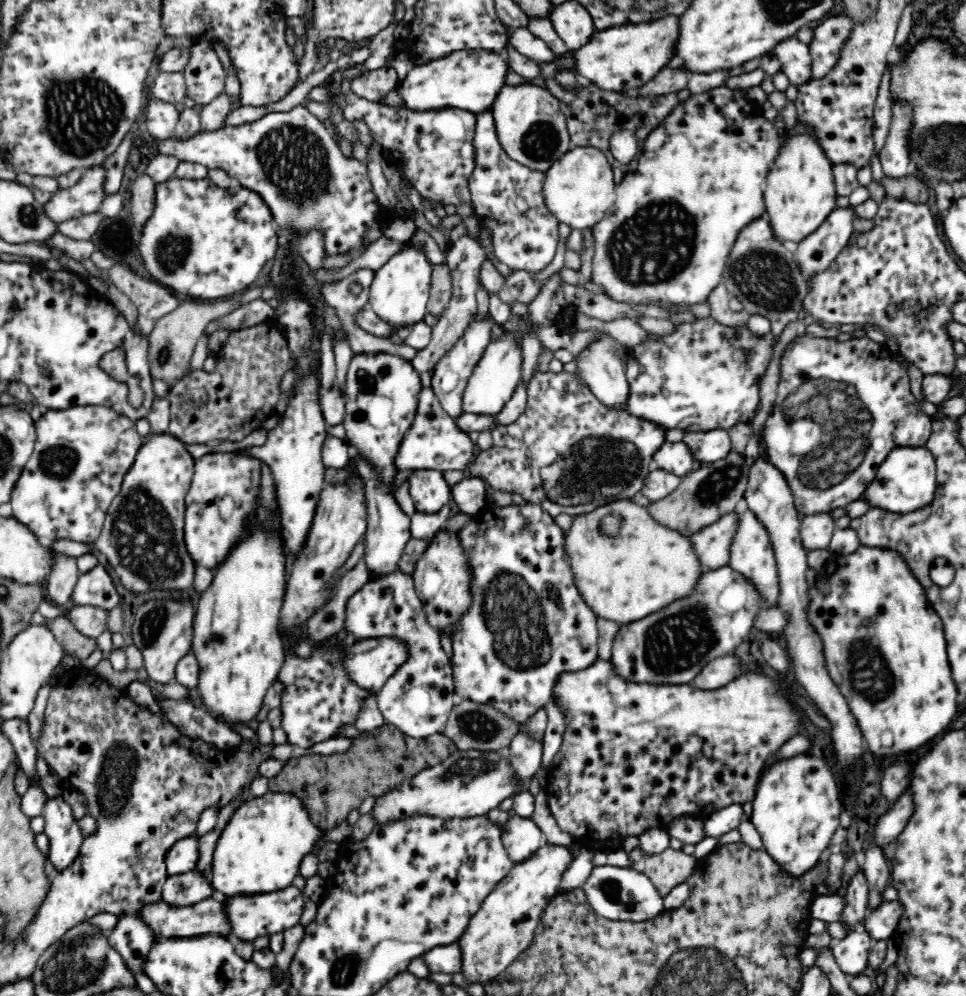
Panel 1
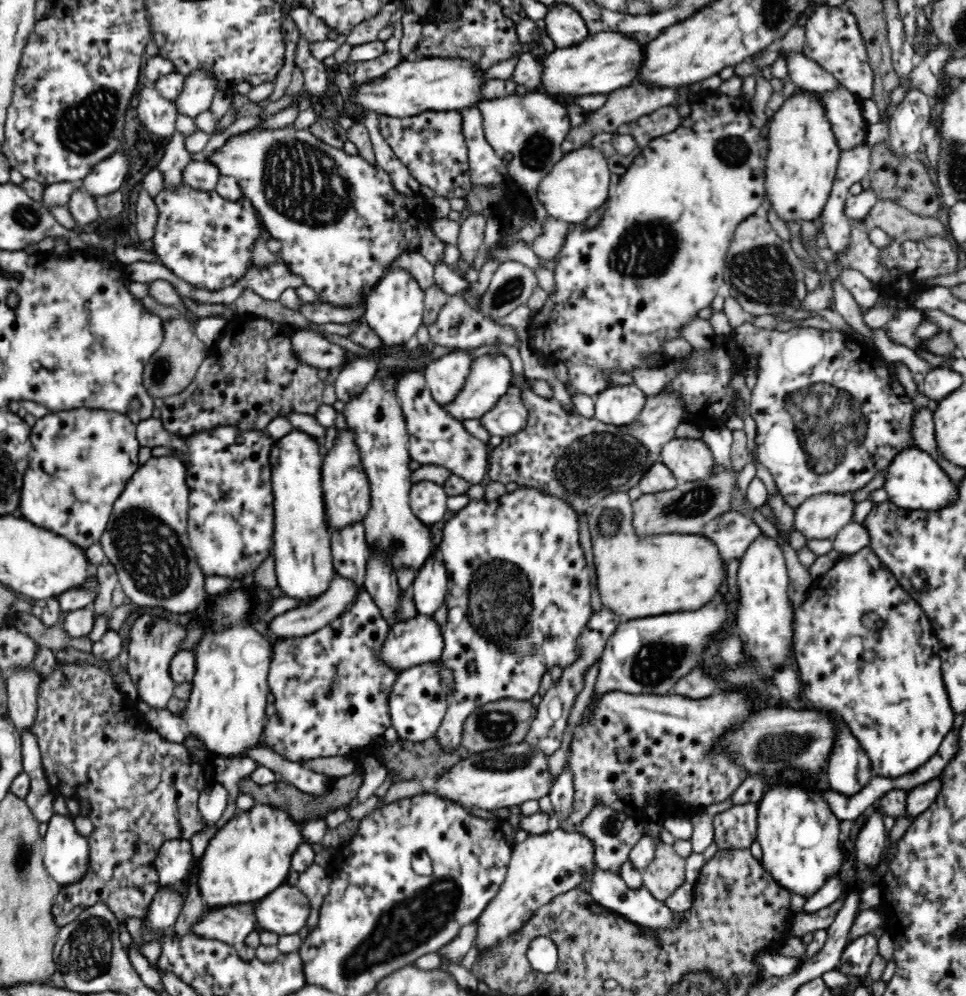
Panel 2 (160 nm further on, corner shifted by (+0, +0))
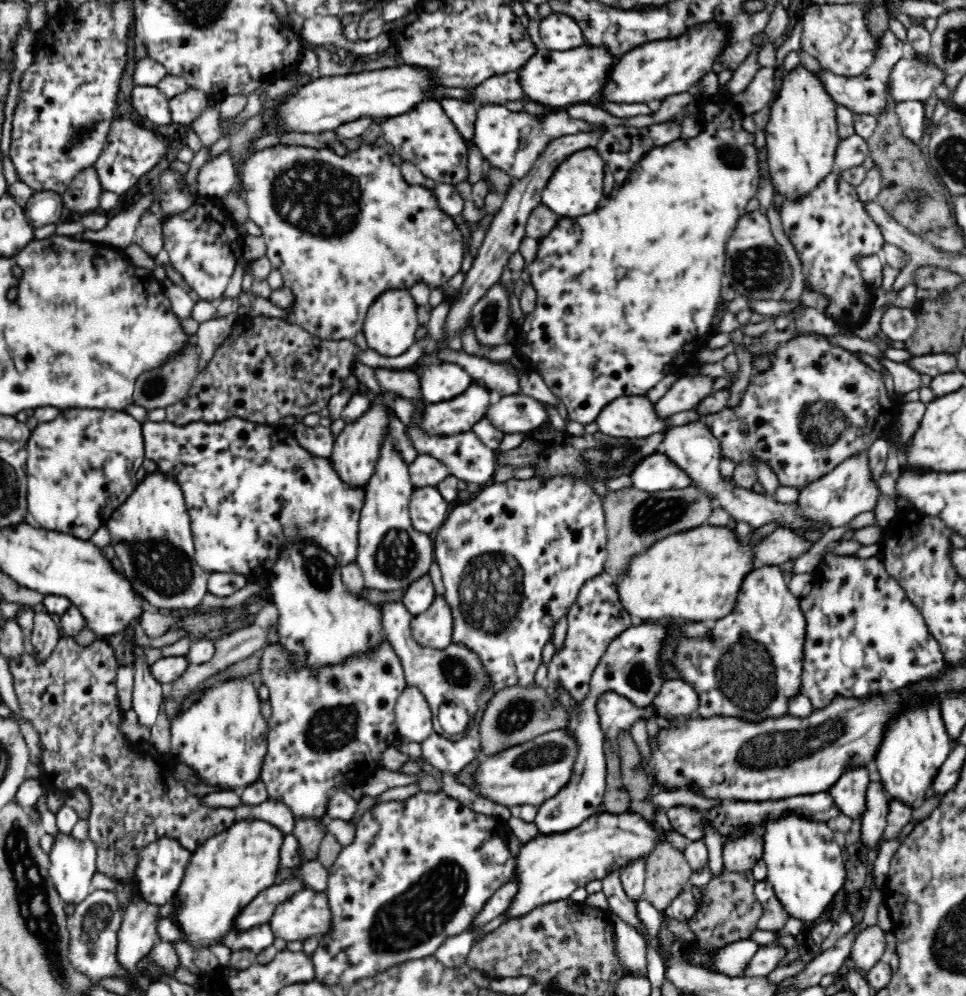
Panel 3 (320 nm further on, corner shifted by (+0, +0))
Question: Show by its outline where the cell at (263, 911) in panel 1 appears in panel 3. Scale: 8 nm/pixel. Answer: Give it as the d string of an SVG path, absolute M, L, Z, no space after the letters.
M311 888L298 891L277 906L269 924L273 933L286 942L304 942L308 938L320 940L333 927L325 890L318 892Z

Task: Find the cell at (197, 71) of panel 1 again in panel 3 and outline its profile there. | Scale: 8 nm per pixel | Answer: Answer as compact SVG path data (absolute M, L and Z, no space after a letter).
M189 87L188 90L169 98L171 118L175 125L191 125L207 108L205 92Z

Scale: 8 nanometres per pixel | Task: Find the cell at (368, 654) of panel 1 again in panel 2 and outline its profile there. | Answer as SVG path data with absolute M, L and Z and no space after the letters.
M418 614L404 622L396 623L389 632L382 647L382 659L396 671L405 671L425 663L438 661L444 652L442 624L433 615Z

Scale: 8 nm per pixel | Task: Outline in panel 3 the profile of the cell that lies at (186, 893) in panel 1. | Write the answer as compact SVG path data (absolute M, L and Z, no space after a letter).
M144 900L135 901L126 909L118 930L116 948L116 961L122 975L136 973L140 960L161 940L156 931L158 910L158 905Z

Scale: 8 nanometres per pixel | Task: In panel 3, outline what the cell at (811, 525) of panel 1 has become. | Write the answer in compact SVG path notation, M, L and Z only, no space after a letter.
M866 450L866 452L852 454L834 470L824 473L824 476L808 484L800 491L797 503L800 512L803 512L808 519L834 528L848 524L860 512L874 511L880 495L880 489L870 469L868 450Z

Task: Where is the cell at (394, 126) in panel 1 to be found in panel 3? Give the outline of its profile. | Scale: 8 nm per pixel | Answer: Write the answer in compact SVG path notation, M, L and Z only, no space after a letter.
M428 100L420 102L413 110L407 114L398 117L388 117L380 122L384 140L394 147L394 150L401 156L403 161L414 164L426 180L428 178L436 183L457 185L468 179L468 150L466 149L466 140L452 123L452 120L444 113L439 102Z

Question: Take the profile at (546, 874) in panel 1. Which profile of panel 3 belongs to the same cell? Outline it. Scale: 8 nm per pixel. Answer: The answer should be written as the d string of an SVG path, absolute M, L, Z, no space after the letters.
M601 810L582 821L576 828L549 835L540 835L521 845L515 856L519 889L508 907L509 918L518 918L532 908L557 900L568 899L578 887L601 881L608 873L622 870L628 863L646 860L658 843L670 840L670 832L646 820L637 812L609 813Z

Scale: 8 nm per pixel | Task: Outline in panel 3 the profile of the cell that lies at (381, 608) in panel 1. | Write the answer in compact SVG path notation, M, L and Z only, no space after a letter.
M406 687L395 704L395 721L398 734L409 742L424 742L434 733L434 718L428 701L416 687Z

